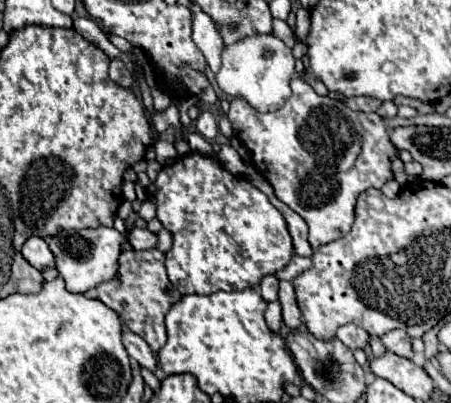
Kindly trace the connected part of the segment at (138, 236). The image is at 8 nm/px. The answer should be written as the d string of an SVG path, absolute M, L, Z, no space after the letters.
M134 227L130 233L128 233L128 243L134 247L134 249L152 249L156 245L156 235L150 233L148 229L138 229Z

